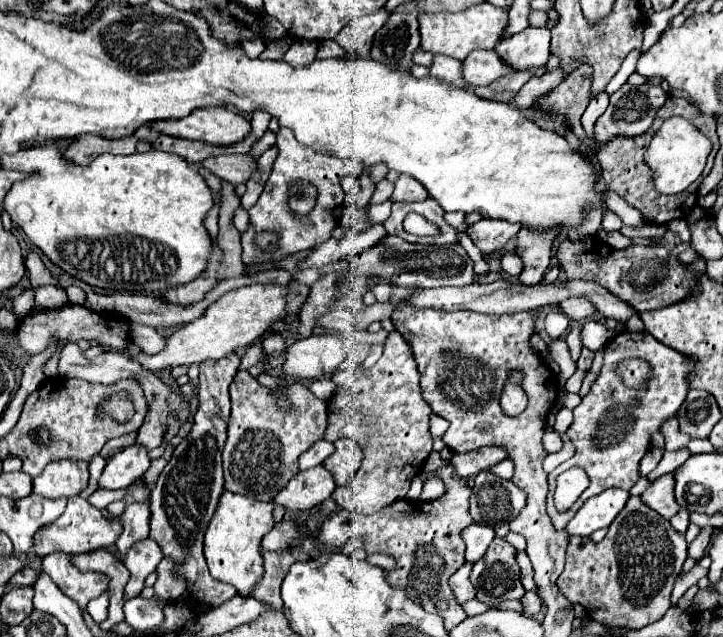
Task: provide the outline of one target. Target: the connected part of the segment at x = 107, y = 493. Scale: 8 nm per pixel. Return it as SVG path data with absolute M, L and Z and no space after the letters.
M127 488L119 490L102 490L97 489L92 495L89 496L88 501L91 505L98 509L104 509L112 502L123 500Z

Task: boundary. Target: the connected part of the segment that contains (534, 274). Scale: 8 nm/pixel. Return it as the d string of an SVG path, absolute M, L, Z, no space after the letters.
M523 227L515 239L515 253L523 259L525 269L519 275L523 285L537 285L543 279L543 273L549 265L549 255L553 241L557 239L561 229L549 229L549 231L531 231L529 227Z

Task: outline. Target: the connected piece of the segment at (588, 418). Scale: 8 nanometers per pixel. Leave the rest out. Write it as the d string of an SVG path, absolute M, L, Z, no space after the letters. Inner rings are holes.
M647 331L643 333L619 333L611 343L609 349L605 349L603 355L603 369L599 379L593 383L591 391L583 397L581 405L573 409L575 421L567 431L567 437L573 441L577 453L559 465L549 475L549 495L547 495L547 513L555 525L555 529L565 529L567 521L575 515L575 511L593 497L599 489L611 489L619 487L629 491L637 479L639 479L639 461L649 451L651 435L659 431L661 423L669 417L677 415L677 409L681 407L689 385L687 385L687 371L691 371L691 359L683 359L677 351L671 347L659 343L653 335ZM625 359L643 359L651 367L651 379L645 389L631 389L627 387L621 377L617 375L617 365ZM633 399L639 399L639 405L633 405ZM569 467L581 467L589 475L589 489L581 493L577 499L577 505L573 505L567 515L561 515L553 505L553 489L555 479L559 473L563 473Z

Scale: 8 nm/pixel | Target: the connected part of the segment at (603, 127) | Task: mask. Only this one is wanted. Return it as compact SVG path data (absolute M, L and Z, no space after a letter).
M625 83L617 93L611 95L611 103L609 103L607 111L597 119L597 123L595 123L595 139L599 139L599 143L607 143L613 137L629 137L629 139L633 139L637 135L643 135L651 127L659 107L667 101L667 97L669 95L659 85L637 85L635 87L635 85Z

